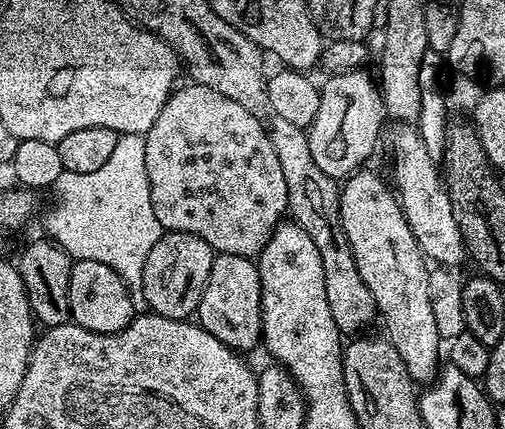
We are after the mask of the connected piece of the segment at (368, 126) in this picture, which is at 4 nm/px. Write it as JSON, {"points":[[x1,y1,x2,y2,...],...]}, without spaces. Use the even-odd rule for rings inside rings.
{"points":[[364,68,355,71,340,73,334,77,326,76,323,84,320,86,321,102,319,103,319,112,315,114,315,119,311,119,309,128,309,146,311,147,311,156,315,158,315,164,323,175,334,179,348,178,349,174,356,173,358,169,366,164,365,161,377,149,377,140,382,140,383,125,381,123,387,119,385,112,385,101,381,98,381,91,378,82,369,73,365,73]]}

